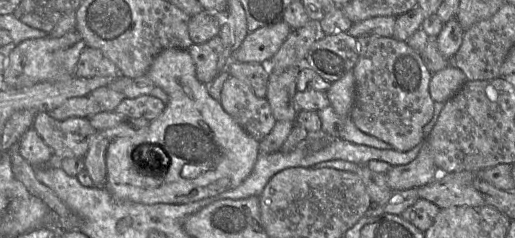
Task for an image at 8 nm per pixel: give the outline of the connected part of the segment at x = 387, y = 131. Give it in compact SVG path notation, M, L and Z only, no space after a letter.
M376 35L356 39L358 60L352 68L355 101L349 118L359 130L390 144L394 150L411 150L425 140L423 128L434 114L435 101L429 92L433 73L405 41Z

